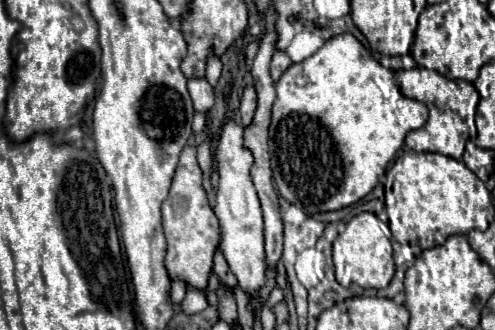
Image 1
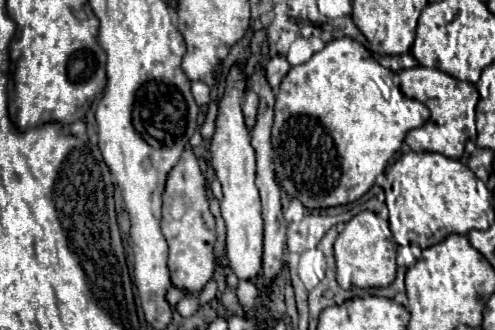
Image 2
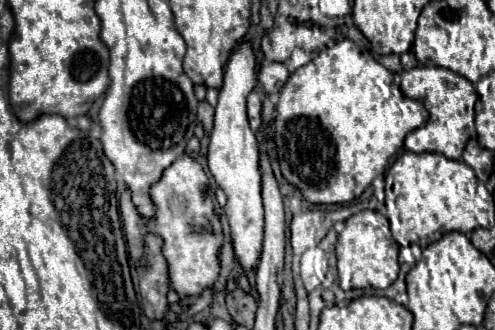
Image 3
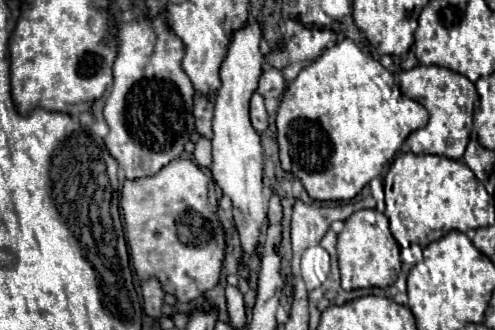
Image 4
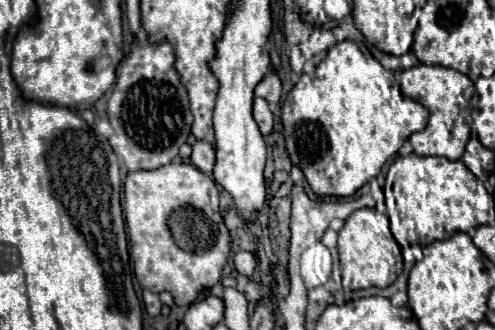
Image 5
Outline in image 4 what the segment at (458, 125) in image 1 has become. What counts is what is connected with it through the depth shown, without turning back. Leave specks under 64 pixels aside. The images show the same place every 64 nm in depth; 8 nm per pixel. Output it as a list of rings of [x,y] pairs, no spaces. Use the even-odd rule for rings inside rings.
[[[416,66],[400,72],[400,90],[408,98],[420,102],[430,114],[428,124],[406,138],[410,150],[414,154],[440,154],[452,160],[462,158],[472,132],[472,110],[478,98],[476,86],[466,76],[448,68]]]

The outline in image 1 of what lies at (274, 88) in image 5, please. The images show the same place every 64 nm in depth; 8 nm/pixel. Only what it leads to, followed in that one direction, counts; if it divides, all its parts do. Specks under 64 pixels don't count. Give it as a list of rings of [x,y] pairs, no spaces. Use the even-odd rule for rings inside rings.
[[[276,50],[276,52],[274,52],[272,64],[270,64],[270,72],[272,72],[274,82],[282,76],[282,72],[284,72],[290,64],[292,64],[292,60],[290,60],[290,56],[288,56],[286,52],[282,52],[282,50]]]

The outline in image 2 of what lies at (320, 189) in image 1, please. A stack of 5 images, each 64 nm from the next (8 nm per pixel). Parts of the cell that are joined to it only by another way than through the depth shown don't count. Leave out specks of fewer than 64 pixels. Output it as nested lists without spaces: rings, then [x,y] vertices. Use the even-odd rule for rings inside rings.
[[[348,36],[328,42],[306,64],[290,68],[276,96],[272,126],[274,172],[286,194],[310,210],[320,210],[350,204],[374,186],[376,178],[386,170],[388,160],[402,148],[406,134],[428,120],[428,108],[404,96],[392,78],[394,72],[380,66],[360,42]]]

